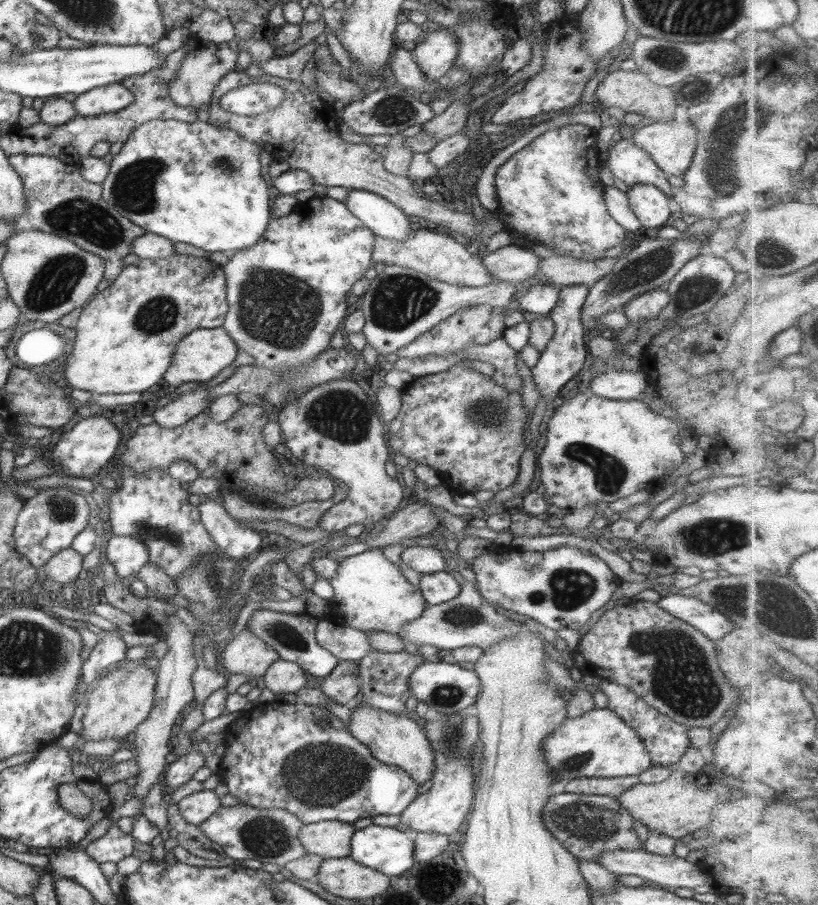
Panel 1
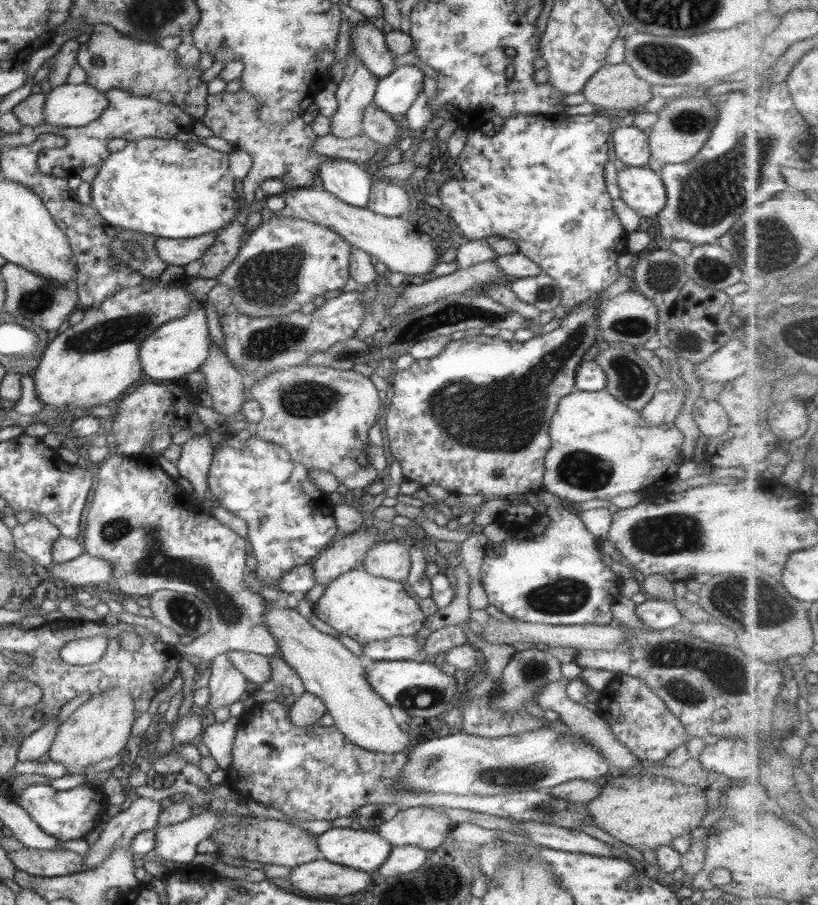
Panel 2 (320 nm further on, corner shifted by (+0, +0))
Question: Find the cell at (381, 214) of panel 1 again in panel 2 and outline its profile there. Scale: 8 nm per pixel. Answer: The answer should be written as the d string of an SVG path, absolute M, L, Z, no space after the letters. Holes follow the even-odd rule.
M328 159L320 163L318 176L323 189L355 207L367 208L372 174L362 165L346 159Z

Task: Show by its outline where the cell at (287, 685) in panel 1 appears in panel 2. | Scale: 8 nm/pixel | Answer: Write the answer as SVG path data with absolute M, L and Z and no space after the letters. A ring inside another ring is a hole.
M228 652L228 661L236 671L240 671L246 680L260 686L271 680L272 663L266 656L246 652Z

